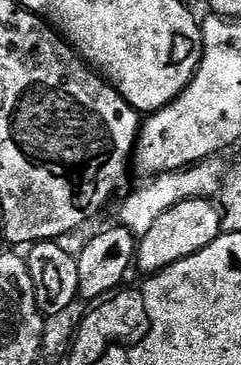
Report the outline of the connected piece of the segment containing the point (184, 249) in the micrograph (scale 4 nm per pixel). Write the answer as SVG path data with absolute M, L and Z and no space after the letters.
M208 198L184 200L168 208L168 212L164 212L164 216L160 216L160 220L137 239L137 269L142 269L146 276L158 274L164 268L208 248L208 244L218 239L221 233L222 211L217 201Z

